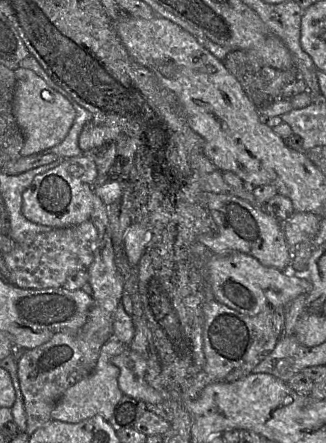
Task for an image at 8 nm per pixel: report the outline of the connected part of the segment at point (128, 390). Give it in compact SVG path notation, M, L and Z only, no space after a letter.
M128 346L121 354L112 357L111 362L120 370L117 381L123 394L146 404L158 404L172 397L167 390L159 391L146 382L147 361Z

